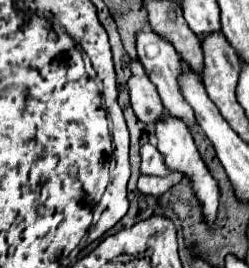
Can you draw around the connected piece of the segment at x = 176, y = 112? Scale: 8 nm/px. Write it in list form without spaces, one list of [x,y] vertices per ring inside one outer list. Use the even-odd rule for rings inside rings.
[[[139,33],[137,35],[137,53],[139,53],[139,61],[145,69],[145,73],[149,75],[149,79],[153,81],[153,85],[157,87],[159,95],[161,95],[161,101],[163,101],[163,107],[167,111],[169,117],[177,117],[181,119],[183,123],[187,123],[189,129],[195,129],[197,123],[195,123],[195,113],[193,113],[193,107],[183,99],[183,93],[181,93],[181,87],[179,87],[179,75],[181,75],[181,57],[177,55],[177,51],[171,47],[171,43],[167,43],[165,39],[161,39],[159,35],[155,33]]]

